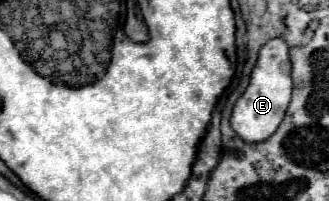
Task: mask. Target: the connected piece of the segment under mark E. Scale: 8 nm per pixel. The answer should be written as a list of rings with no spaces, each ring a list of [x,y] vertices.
[[[272,38],[260,48],[258,60],[250,72],[248,88],[232,106],[232,116],[230,116],[232,130],[244,142],[262,142],[262,138],[270,138],[270,134],[274,134],[274,130],[284,118],[290,94],[292,94],[292,78],[290,78],[288,46],[282,38]]]

